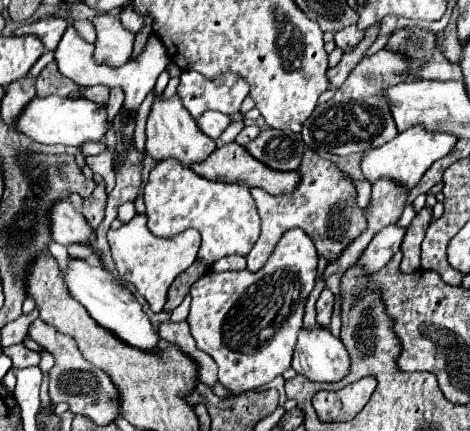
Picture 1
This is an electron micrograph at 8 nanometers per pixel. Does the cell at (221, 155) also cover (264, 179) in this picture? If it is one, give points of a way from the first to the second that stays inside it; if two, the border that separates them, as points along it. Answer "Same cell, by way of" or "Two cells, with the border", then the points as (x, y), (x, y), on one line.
Same cell, by way of (242, 169)

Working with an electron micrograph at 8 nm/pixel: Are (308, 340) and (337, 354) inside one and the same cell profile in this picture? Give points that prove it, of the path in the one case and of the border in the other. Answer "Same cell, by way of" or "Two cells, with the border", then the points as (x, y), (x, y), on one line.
Same cell, by way of (332, 349)

